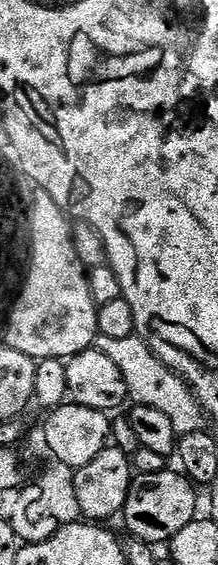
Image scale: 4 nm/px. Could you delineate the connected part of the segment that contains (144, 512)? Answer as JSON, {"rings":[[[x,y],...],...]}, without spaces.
{"rings":[[[167,468],[155,474],[138,474],[131,481],[128,500],[121,512],[121,517],[126,518],[126,530],[131,539],[147,544],[166,544],[176,536],[176,532],[188,528],[188,524],[195,521],[199,513],[199,491],[185,474],[173,474],[172,470]]]}

